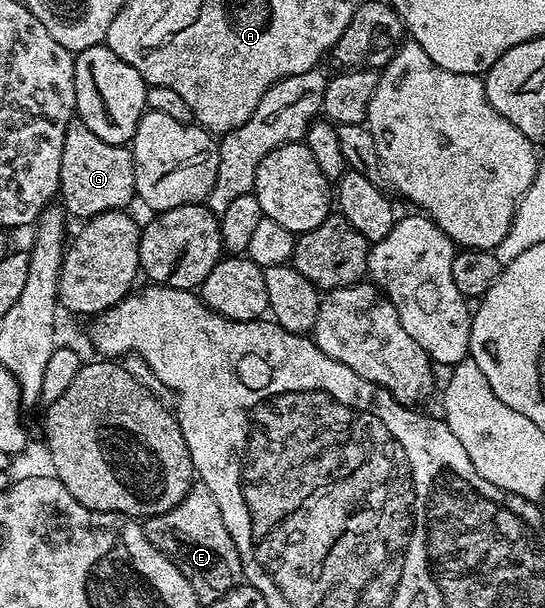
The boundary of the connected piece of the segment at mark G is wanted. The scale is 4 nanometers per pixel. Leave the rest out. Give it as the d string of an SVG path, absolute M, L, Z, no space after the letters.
M72 121L66 128L66 140L62 140L58 198L63 209L71 217L73 214L79 220L87 220L107 210L125 209L129 205L127 202L133 201L135 193L131 149L127 145L106 144L106 140L98 140L84 122Z

